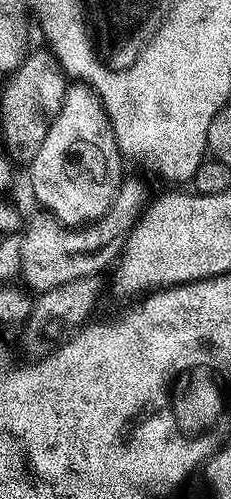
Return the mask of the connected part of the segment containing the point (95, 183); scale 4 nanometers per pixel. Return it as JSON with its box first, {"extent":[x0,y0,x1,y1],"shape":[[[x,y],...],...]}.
{"extent":[29,83,123,225],"shape":[[[71,83],[40,150],[29,162],[31,193],[62,225],[90,225],[111,206],[123,175],[122,163],[119,144],[102,99],[87,84]]]}

